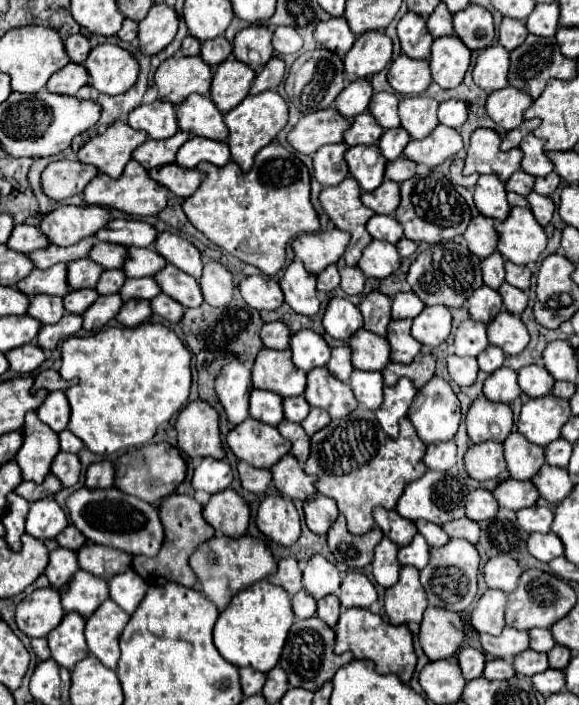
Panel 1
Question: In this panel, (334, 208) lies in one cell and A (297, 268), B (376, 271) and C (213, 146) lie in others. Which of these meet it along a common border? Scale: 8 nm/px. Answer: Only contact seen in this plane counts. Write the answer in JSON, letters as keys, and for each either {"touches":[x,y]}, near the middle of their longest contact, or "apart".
{"A":"apart","B":{"touches":[362,252]},"C":"apart"}

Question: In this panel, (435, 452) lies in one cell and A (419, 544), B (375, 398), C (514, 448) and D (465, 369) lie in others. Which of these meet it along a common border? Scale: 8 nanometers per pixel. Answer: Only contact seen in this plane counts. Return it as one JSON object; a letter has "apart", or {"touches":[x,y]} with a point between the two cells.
{"A":"apart","B":"apart","C":"apart","D":"apart"}

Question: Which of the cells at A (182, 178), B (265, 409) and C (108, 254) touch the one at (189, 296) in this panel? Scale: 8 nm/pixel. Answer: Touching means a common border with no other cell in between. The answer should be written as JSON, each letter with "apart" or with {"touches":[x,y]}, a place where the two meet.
{"A":"apart","B":"apart","C":"apart"}

